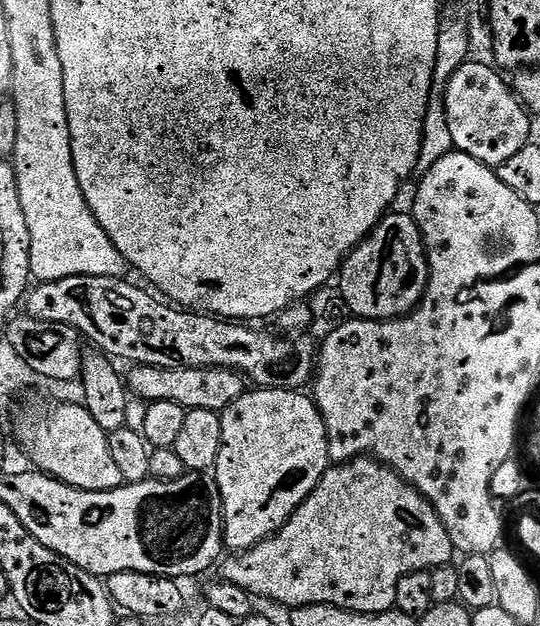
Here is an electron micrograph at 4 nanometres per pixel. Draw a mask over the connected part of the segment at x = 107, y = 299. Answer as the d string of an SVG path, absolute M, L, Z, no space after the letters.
M69 276L65 280L45 282L26 295L25 314L39 321L72 326L87 342L95 345L92 347L112 359L124 358L135 366L233 370L248 383L269 390L302 391L303 385L312 381L313 346L311 350L309 339L298 342L295 336L274 338L263 330L250 330L247 327L250 325L235 320L188 312L129 283L121 278L97 276Z

